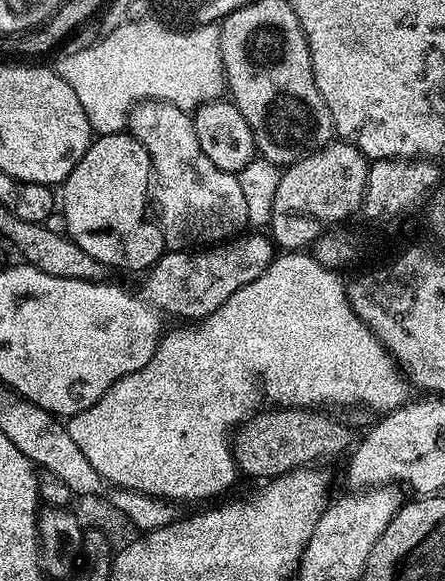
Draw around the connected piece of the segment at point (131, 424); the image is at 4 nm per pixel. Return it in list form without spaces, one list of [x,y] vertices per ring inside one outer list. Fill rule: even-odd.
[[[279,254],[271,259],[268,270],[260,273],[260,277],[256,277],[256,281],[252,281],[248,285],[242,286],[236,293],[232,293],[232,297],[228,297],[228,301],[224,301],[224,305],[220,305],[220,309],[216,309],[205,319],[191,322],[189,325],[174,325],[174,328],[171,326],[159,339],[158,348],[154,350],[154,356],[152,361],[148,361],[148,365],[144,365],[144,368],[114,382],[109,387],[108,392],[104,393],[104,397],[95,405],[81,411],[80,414],[71,416],[66,424],[72,441],[76,442],[80,451],[84,453],[84,457],[91,462],[92,467],[101,476],[104,476],[109,484],[130,488],[145,495],[160,496],[162,499],[169,499],[174,503],[181,503],[180,501],[210,499],[213,495],[228,490],[234,483],[236,464],[234,461],[228,461],[228,459],[234,459],[234,457],[228,457],[232,447],[224,447],[224,455],[218,451],[218,437],[220,437],[218,417],[222,417],[218,413],[224,413],[224,427],[234,429],[263,406],[262,395],[266,399],[271,399],[274,402],[271,404],[277,405],[279,408],[309,407],[318,409],[326,405],[322,403],[335,403],[338,407],[367,407],[370,411],[385,413],[404,406],[411,398],[411,384],[398,370],[394,358],[386,352],[384,345],[374,336],[374,332],[366,328],[364,321],[360,321],[360,317],[356,317],[356,313],[346,296],[347,284],[344,281],[342,283],[338,275],[337,270],[325,267],[323,263],[314,258],[313,254]],[[218,401],[220,401],[220,407],[224,411],[212,411],[212,405],[216,405]]]

